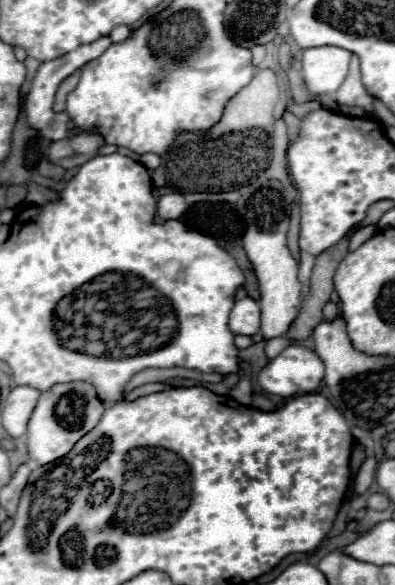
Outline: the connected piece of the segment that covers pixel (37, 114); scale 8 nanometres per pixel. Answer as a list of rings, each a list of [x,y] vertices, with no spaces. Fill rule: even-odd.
[[[102,36],[98,38],[96,42],[92,44],[86,44],[86,46],[80,46],[68,54],[64,54],[62,58],[56,58],[56,60],[50,60],[50,62],[44,62],[40,64],[32,84],[30,84],[30,90],[26,94],[26,104],[24,104],[24,110],[26,110],[26,122],[30,128],[38,130],[44,138],[48,140],[64,140],[68,136],[68,114],[66,112],[54,112],[52,110],[52,104],[54,104],[54,94],[60,86],[60,82],[64,78],[68,78],[72,72],[76,72],[78,68],[82,68],[84,64],[88,64],[90,60],[96,60],[108,46],[110,46],[110,38],[108,36]]]

